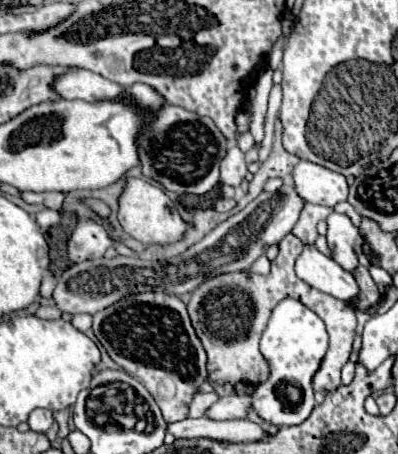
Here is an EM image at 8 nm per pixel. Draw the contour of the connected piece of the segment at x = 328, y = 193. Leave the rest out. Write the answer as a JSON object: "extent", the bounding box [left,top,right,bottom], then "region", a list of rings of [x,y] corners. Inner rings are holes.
{"extent":[293,161,347,207],"region":[[[299,161],[293,169],[293,179],[297,193],[301,193],[307,203],[333,207],[347,199],[347,179],[323,165]]]}

